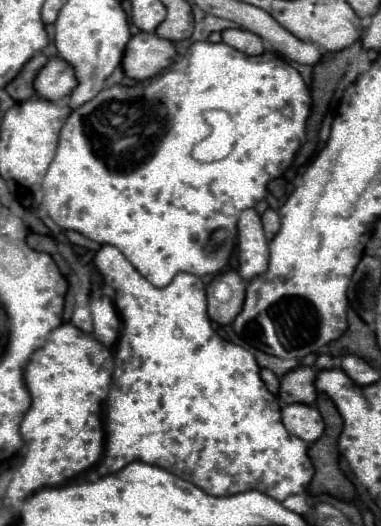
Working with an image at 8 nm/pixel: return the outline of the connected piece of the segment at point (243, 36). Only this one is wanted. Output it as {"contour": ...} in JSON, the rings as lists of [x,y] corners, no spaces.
{"contour":[[[228,29],[228,31],[222,31],[222,39],[224,39],[224,43],[236,47],[238,51],[242,51],[246,55],[262,55],[264,53],[264,41],[252,31]]]}

